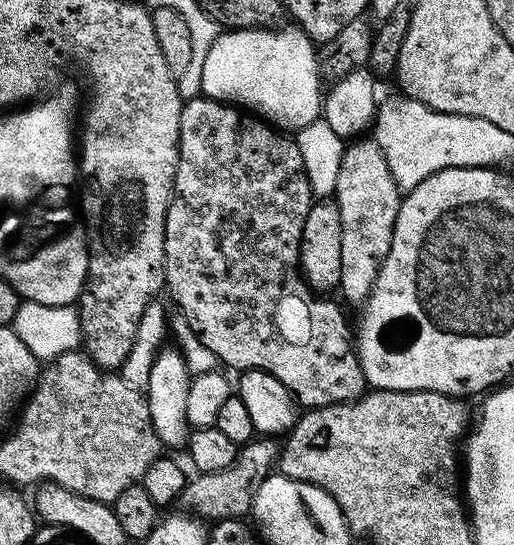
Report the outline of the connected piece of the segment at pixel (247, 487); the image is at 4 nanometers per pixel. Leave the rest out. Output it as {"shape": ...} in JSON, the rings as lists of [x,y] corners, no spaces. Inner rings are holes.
{"shape":[[[256,437],[250,443],[242,444],[238,448],[233,467],[217,473],[199,473],[188,478],[185,489],[178,497],[178,502],[183,503],[182,510],[194,513],[204,521],[243,519],[250,516],[257,489],[261,481],[272,474],[280,450],[280,444],[271,437]]]}

